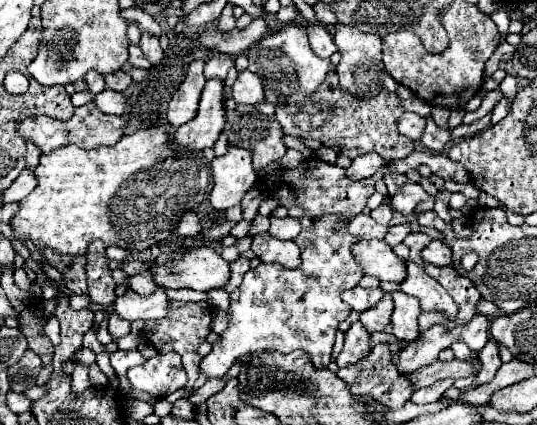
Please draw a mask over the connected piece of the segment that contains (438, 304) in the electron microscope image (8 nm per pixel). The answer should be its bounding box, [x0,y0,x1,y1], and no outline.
[400,261,458,317]

